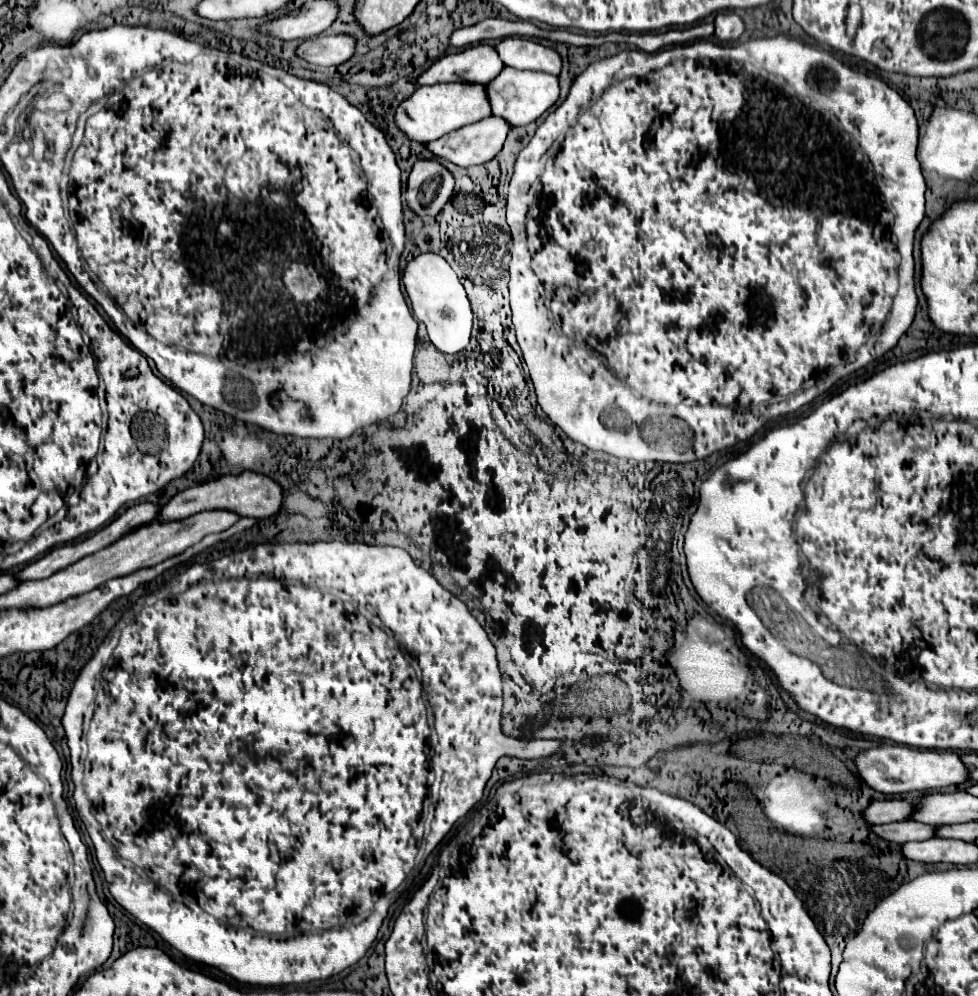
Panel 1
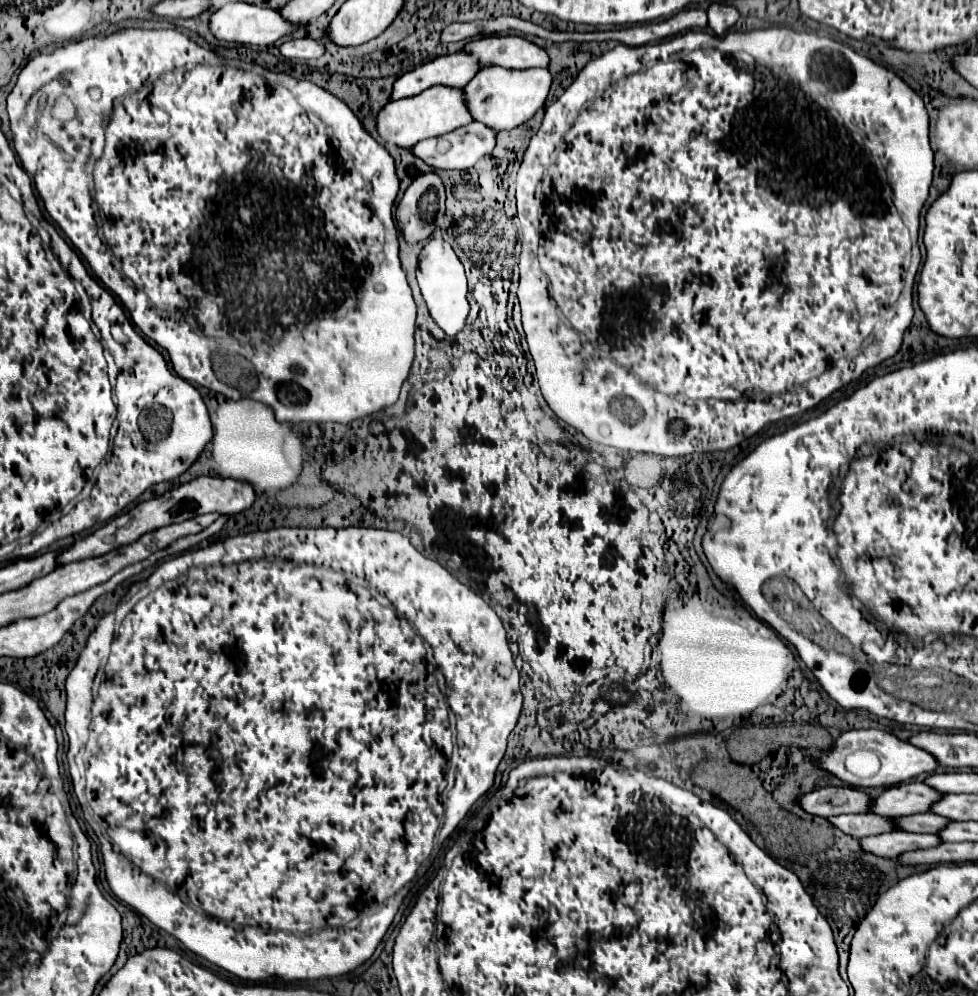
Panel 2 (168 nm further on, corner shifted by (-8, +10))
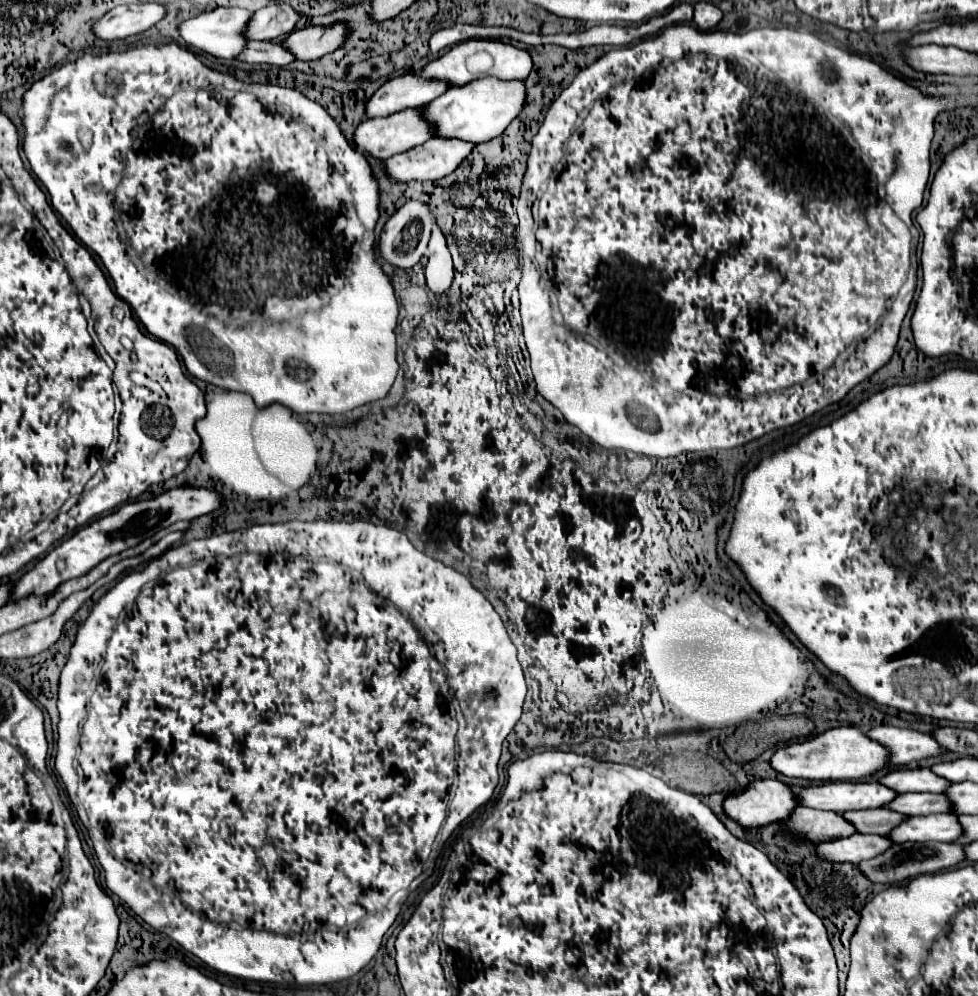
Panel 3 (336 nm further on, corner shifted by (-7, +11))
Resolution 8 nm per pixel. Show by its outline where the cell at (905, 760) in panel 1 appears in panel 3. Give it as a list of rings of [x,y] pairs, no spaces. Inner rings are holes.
[[[835,727],[815,735],[813,739],[791,743],[787,747],[777,749],[769,763],[777,773],[785,777],[809,781],[857,781],[867,775],[873,775],[883,767],[889,767],[887,757],[889,753],[879,743],[867,739],[867,735],[857,727]]]

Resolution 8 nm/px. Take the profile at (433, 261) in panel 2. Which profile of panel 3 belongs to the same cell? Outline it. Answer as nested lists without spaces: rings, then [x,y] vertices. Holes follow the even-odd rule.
[[[435,225],[431,231],[431,241],[429,241],[429,263],[425,267],[425,279],[429,289],[435,295],[443,295],[451,281],[453,281],[453,261],[451,253],[447,249],[445,237],[441,229]]]

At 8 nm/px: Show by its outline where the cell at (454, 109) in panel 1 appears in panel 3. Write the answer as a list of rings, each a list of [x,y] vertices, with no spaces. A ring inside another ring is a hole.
[[[405,109],[391,117],[363,121],[353,133],[353,147],[375,159],[389,159],[421,145],[431,139],[431,133],[427,135],[427,125],[423,125],[415,113],[419,113],[419,109]]]

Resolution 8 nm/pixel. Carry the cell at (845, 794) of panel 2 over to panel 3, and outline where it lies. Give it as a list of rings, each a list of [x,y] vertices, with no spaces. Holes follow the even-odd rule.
[[[777,779],[751,781],[743,791],[733,793],[733,795],[725,797],[725,801],[723,801],[725,815],[729,819],[733,819],[737,825],[741,825],[743,829],[759,829],[759,827],[771,825],[773,821],[781,821],[781,819],[789,817],[793,807],[797,807],[795,795],[791,793],[789,785],[785,785],[785,783],[777,781]]]

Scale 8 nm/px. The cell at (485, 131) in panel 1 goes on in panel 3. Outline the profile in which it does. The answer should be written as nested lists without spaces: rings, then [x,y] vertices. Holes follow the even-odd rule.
[[[429,139],[411,151],[399,153],[383,161],[383,171],[393,183],[435,181],[457,169],[457,165],[473,151],[475,145],[465,141]]]

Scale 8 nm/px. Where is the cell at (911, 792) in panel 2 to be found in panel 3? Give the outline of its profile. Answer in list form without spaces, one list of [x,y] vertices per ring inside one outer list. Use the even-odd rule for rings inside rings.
[[[835,781],[811,787],[791,787],[799,805],[823,809],[823,811],[851,811],[851,809],[875,809],[883,807],[897,793],[875,781]]]

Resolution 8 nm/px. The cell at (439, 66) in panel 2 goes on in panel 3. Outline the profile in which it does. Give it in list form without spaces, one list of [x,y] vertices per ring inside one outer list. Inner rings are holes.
[[[401,75],[381,85],[365,103],[365,119],[389,117],[393,113],[423,107],[427,101],[445,93],[447,87],[439,81],[415,81],[415,75]]]

